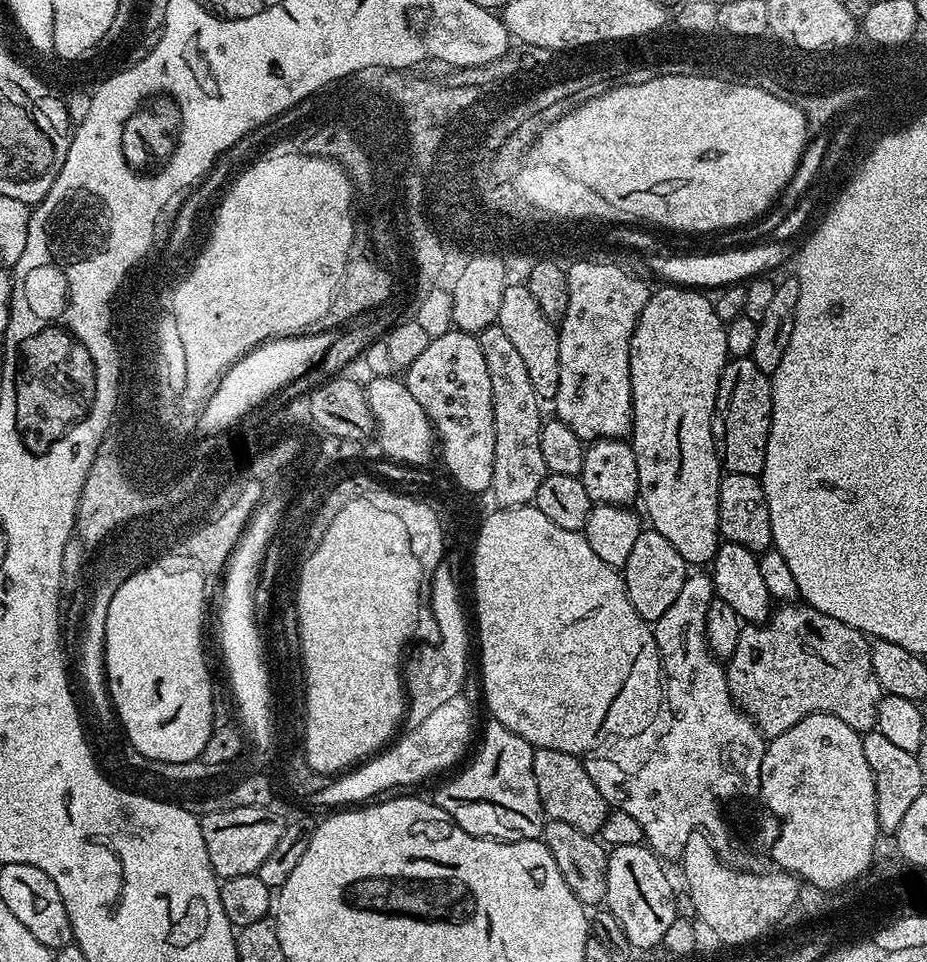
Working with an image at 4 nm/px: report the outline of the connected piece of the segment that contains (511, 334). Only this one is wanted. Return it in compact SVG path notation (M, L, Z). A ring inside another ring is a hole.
M509 283L502 294L502 306L498 306L498 318L496 323L506 330L506 335L518 350L518 355L523 358L526 370L530 374L530 382L534 390L539 394L541 401L555 401L558 394L558 374L560 373L560 355L558 354L558 342L560 333L557 325L542 309L538 302L534 302L534 294L530 294L527 283Z

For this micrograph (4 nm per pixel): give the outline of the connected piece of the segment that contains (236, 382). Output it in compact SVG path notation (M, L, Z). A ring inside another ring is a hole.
M331 329L316 334L294 335L276 341L268 341L254 348L248 360L244 360L238 368L234 368L232 374L226 378L222 390L216 394L216 398L212 400L212 404L206 410L206 414L202 418L202 426L206 430L216 430L216 428L222 428L228 422L232 422L238 414L242 414L248 406L252 406L256 400L260 400L264 394L268 394L280 382L284 382L290 376L296 376L300 370L317 363L338 335L339 333L335 329Z

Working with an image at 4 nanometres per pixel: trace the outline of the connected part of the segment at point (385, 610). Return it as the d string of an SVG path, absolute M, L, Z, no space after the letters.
M352 504L352 508L344 508L344 512L340 512L340 520L332 524L327 545L320 546L316 557L312 556L312 560L308 560L308 563L302 566L300 584L295 592L300 658L303 661L305 682L303 741L305 758L314 770L329 774L343 773L368 760L373 754L379 753L401 727L406 716L405 681L402 679L404 647L411 642L412 635L416 632L416 623L420 620L420 585L423 585L425 580L416 560L408 556L408 540L404 540L404 528L400 528L400 520L396 520L396 516L388 516L388 512L368 508L368 504Z

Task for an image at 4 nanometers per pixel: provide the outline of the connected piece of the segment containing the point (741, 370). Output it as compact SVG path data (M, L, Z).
M751 356L729 359L718 382L716 409L712 415L712 437L716 443L716 457L724 472L759 476L766 462L766 442L772 429L772 382L769 373L758 370Z

